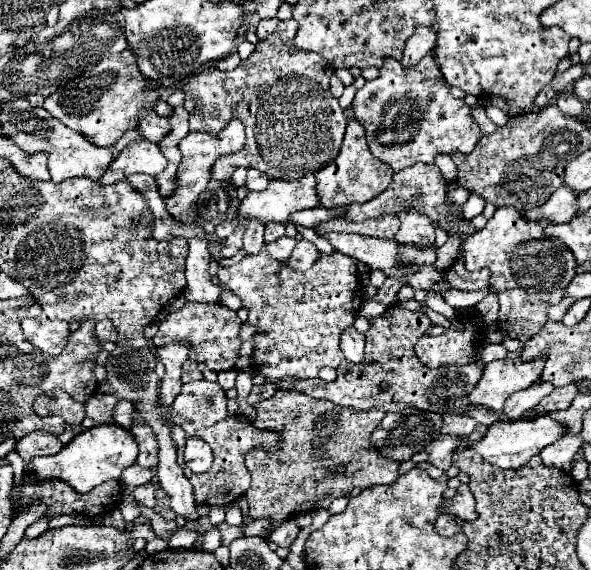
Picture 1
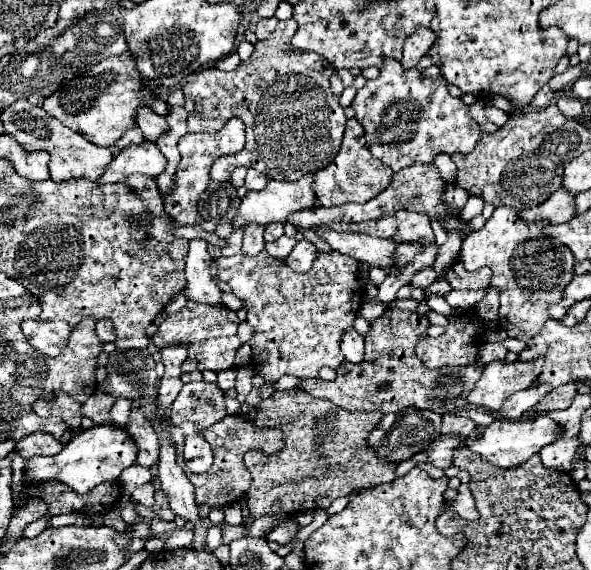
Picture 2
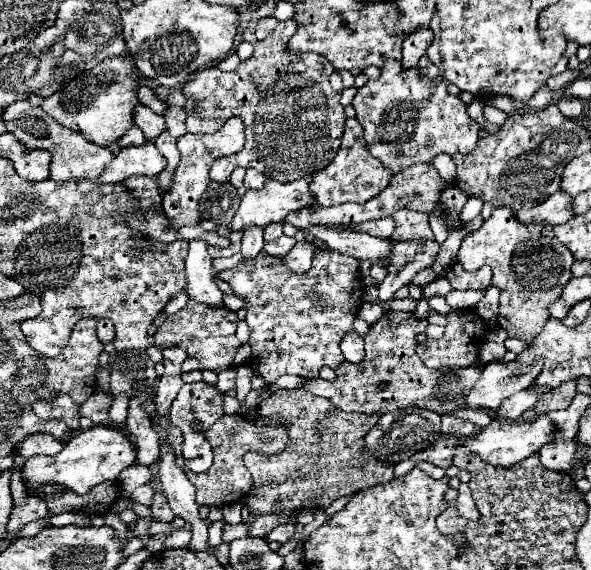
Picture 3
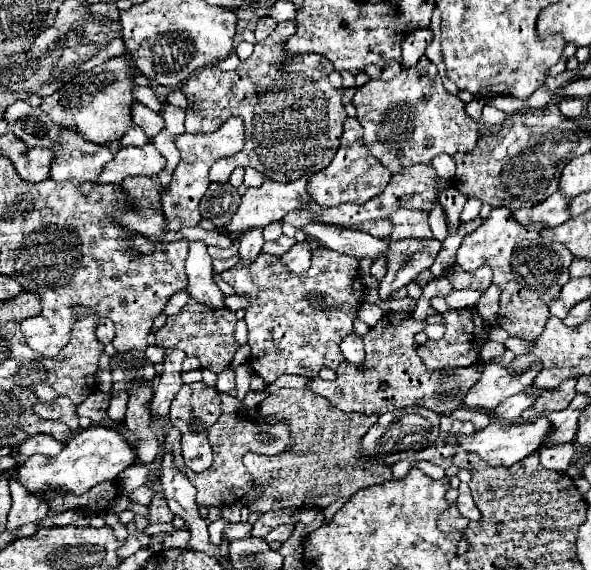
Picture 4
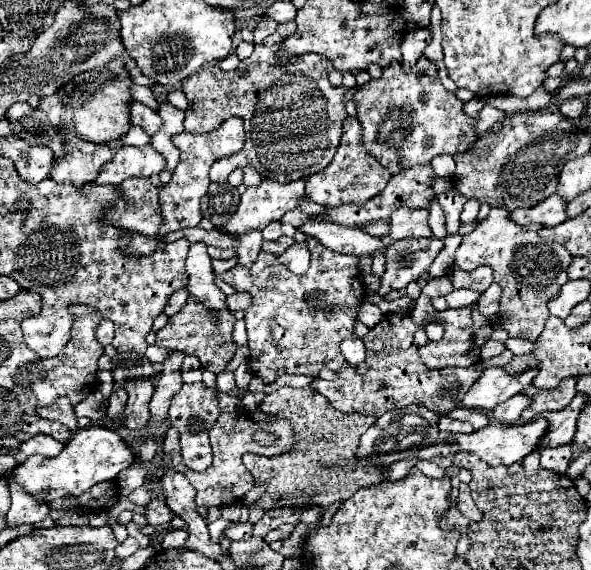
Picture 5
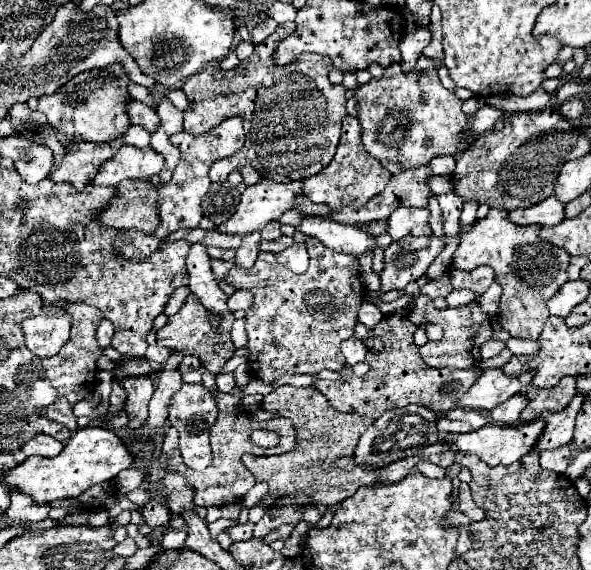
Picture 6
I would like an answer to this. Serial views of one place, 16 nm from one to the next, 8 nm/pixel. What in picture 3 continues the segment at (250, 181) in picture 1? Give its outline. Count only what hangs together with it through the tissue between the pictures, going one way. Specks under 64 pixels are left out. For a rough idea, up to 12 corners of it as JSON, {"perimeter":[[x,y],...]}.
{"perimeter":[[252,168],[246,170],[244,186],[262,188],[264,176]]}

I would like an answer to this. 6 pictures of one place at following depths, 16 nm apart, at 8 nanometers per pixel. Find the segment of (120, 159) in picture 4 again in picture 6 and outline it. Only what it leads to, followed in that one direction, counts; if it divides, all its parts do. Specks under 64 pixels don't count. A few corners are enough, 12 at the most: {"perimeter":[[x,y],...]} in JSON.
{"perimeter":[[124,144],[100,166],[96,186],[148,180],[164,168],[152,146]]}

